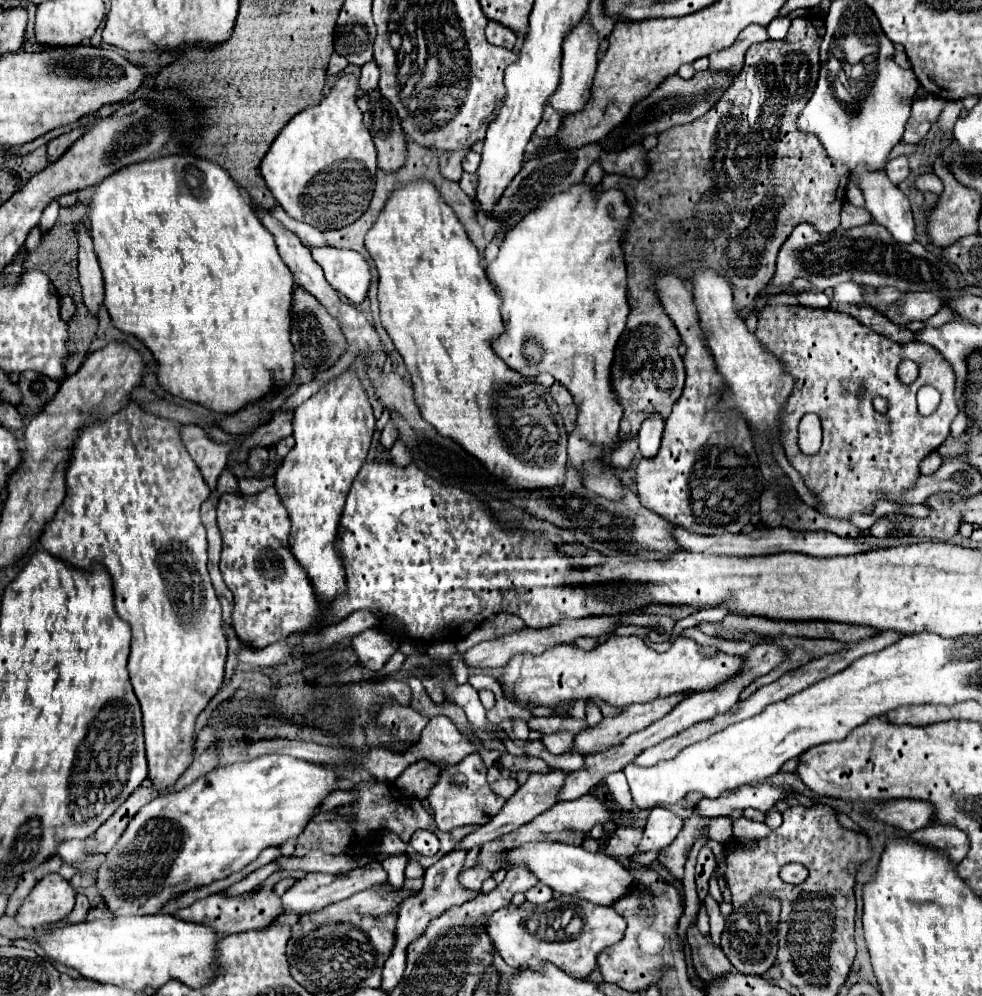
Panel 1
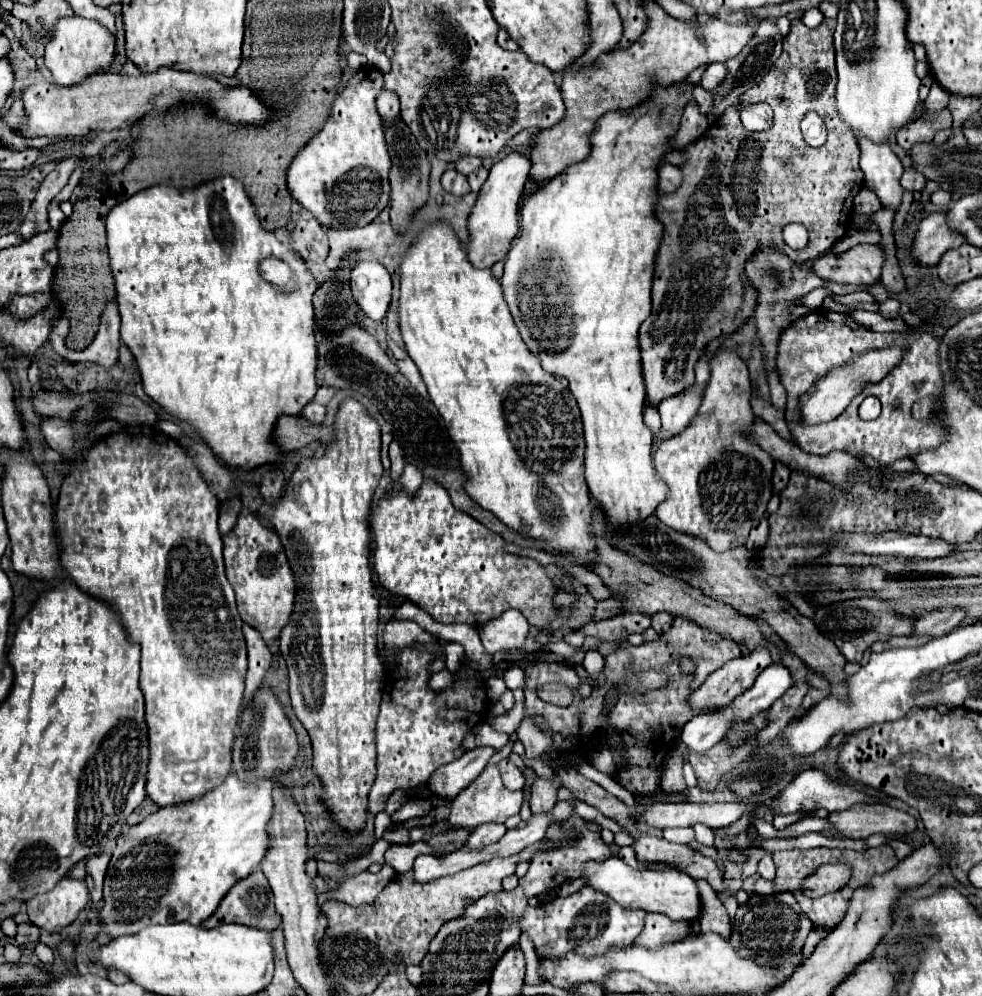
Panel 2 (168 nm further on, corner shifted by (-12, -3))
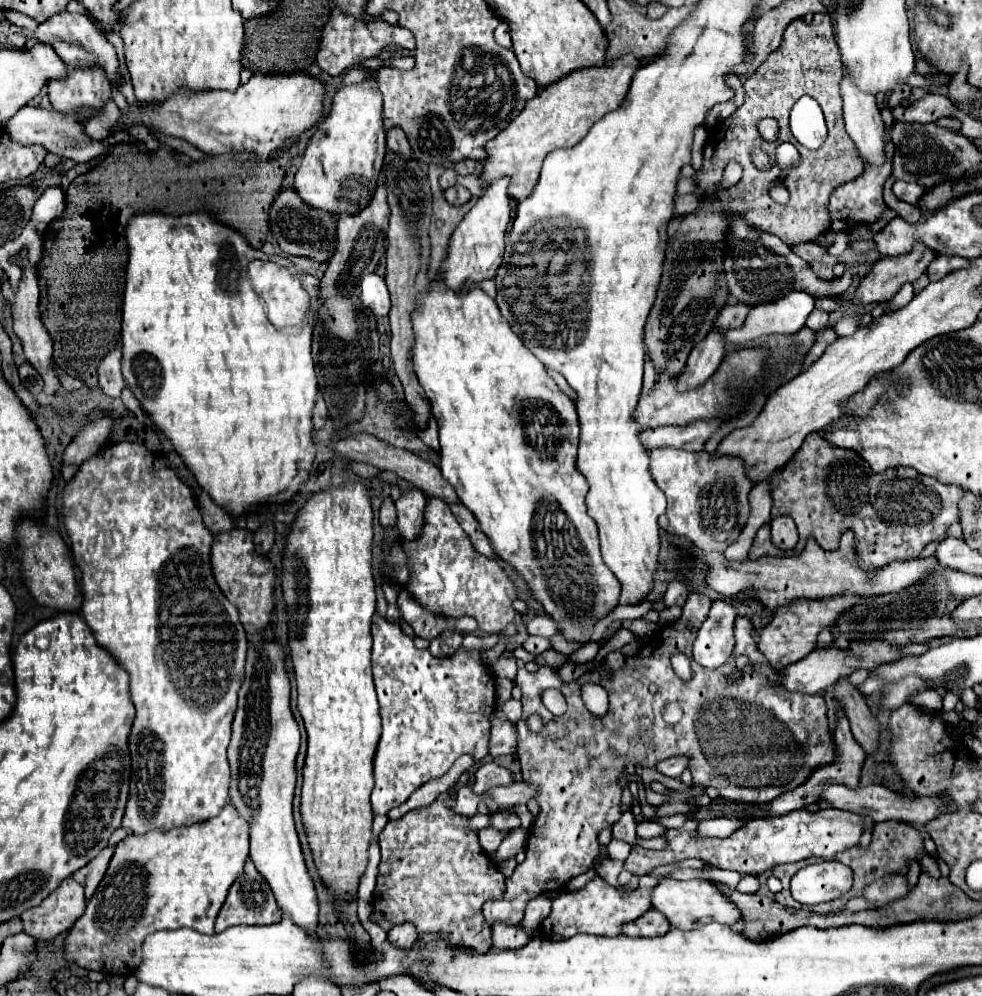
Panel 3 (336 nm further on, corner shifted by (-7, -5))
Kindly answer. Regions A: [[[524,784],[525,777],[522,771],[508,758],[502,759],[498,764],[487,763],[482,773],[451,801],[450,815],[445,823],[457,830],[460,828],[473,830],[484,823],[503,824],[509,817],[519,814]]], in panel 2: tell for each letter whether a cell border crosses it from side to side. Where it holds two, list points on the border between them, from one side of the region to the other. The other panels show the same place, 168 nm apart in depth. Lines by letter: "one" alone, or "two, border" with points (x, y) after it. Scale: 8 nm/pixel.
A: two, border (497, 764), (502, 783), (510, 790), (522, 790)

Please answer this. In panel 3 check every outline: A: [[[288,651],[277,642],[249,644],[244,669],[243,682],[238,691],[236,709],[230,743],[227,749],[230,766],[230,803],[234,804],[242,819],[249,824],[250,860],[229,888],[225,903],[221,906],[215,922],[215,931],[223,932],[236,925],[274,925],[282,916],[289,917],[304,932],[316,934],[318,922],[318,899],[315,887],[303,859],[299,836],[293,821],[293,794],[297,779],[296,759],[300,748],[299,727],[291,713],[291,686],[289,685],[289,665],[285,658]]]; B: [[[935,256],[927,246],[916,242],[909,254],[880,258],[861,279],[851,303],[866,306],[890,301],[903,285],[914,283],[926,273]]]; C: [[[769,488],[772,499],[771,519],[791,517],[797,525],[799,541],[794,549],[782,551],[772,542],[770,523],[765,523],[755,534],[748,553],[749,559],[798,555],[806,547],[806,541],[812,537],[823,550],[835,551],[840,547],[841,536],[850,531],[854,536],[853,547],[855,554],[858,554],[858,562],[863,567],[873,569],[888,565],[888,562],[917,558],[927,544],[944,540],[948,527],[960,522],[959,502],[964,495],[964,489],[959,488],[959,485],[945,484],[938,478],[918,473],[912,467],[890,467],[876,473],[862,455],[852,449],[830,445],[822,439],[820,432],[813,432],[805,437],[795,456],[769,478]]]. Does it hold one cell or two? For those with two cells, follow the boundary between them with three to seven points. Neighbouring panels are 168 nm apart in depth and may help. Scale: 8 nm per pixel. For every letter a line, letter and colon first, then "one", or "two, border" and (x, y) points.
A: two, border (250, 860), (270, 887), (274, 899), (284, 915)
B: one
C: one

